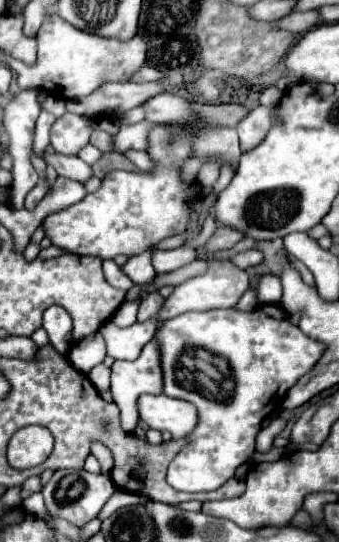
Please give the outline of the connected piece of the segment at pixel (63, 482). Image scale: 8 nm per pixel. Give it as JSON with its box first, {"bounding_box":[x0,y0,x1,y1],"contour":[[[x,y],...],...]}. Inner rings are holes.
{"bounding_box":[42,470,116,526],"contour":[[[56,470],[48,480],[46,488],[42,490],[46,510],[50,510],[50,514],[60,516],[76,526],[84,526],[92,518],[96,518],[114,492],[116,492],[116,486],[110,474],[92,474],[86,470]]]}

